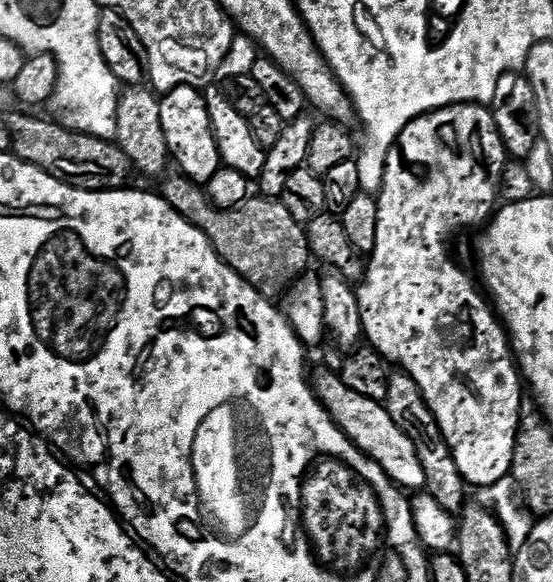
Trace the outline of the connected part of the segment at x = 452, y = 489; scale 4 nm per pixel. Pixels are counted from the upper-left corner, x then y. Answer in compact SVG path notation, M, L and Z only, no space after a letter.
M392 373L385 405L397 428L401 428L401 432L405 432L405 436L409 436L409 440L413 440L417 448L417 460L421 460L421 468L425 468L426 493L431 494L433 500L441 504L441 508L445 508L453 516L458 515L468 501L469 487L463 481L461 472L457 472L457 460L453 460L453 452L415 381L405 373Z

